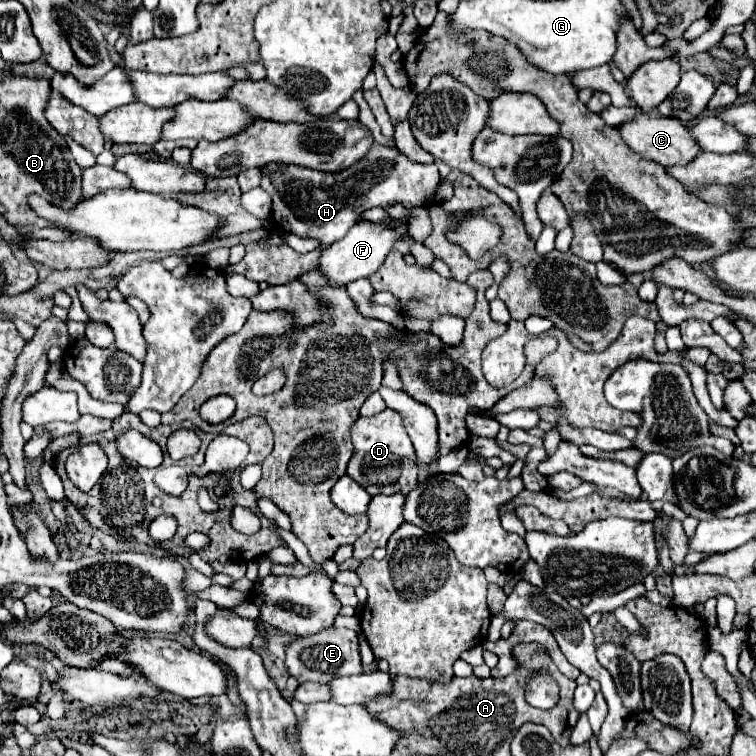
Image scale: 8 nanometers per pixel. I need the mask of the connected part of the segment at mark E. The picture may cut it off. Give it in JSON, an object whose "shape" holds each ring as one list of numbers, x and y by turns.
{"shape":[[328,627,314,635,298,637,290,645,286,645,286,667,288,667,290,675,294,675,300,683,304,683,304,681,328,683,332,677,362,673,358,635,352,629]]}

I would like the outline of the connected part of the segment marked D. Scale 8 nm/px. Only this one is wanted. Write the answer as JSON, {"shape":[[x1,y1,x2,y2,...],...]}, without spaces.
{"shape":[[384,409,372,417,358,417,350,427,350,437,354,445,354,455,348,463,348,475,362,485,370,495,392,495,392,493,408,493,418,483,418,463,416,453,410,443,408,433,404,431,402,419,398,413]]}

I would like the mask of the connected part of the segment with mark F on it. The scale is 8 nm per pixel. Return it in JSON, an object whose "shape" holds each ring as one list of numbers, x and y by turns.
{"shape":[[388,219,384,223,370,223,370,221,358,221,350,233,346,233,344,239,336,241,334,245,328,245,322,255,320,255,320,275,336,287,348,285,350,281,356,279,364,279,370,277,386,259,386,255,390,253,394,241,402,239,402,235,406,233,406,225,402,225,396,219]]}

